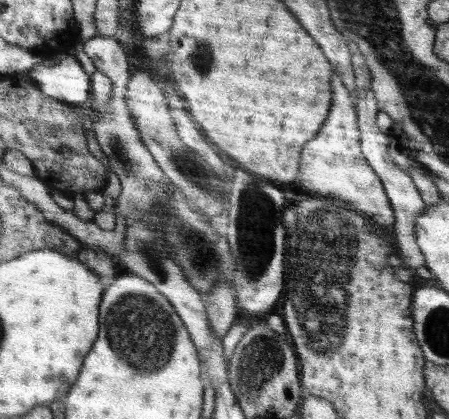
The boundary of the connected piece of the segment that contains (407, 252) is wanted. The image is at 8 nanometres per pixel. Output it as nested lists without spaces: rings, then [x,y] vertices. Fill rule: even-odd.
[[[348,41],[347,46],[351,53],[350,65],[352,65],[352,73],[354,73],[354,83],[356,83],[356,111],[361,137],[361,152],[367,159],[368,165],[377,173],[377,176],[383,183],[390,206],[392,207],[395,216],[393,227],[394,233],[396,233],[396,242],[394,244],[397,248],[397,254],[400,253],[403,265],[413,271],[425,265],[425,257],[418,247],[415,236],[415,221],[424,212],[425,204],[413,179],[392,161],[392,158],[387,152],[389,150],[390,138],[388,138],[388,135],[381,133],[376,125],[376,114],[379,109],[377,107],[376,97],[374,97],[371,89],[372,75],[366,64],[365,57],[354,42]]]

